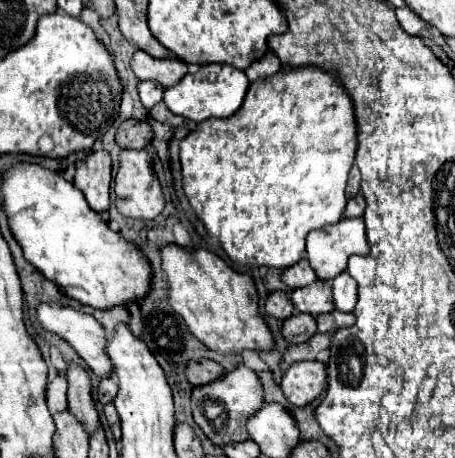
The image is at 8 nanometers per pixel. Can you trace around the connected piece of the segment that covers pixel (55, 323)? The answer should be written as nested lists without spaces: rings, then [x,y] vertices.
[[[41,304],[37,308],[37,320],[39,324],[49,330],[59,334],[61,338],[65,338],[75,350],[77,354],[91,366],[91,370],[99,376],[99,378],[107,378],[113,374],[113,362],[107,356],[107,334],[105,328],[89,314],[83,314],[71,306],[53,306],[53,304]]]

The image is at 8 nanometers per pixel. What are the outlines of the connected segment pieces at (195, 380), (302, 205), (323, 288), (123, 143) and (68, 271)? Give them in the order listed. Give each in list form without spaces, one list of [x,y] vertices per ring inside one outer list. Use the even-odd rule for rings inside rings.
[[[199,360],[197,364],[189,364],[187,376],[193,386],[205,386],[225,376],[225,368],[213,360]]]
[[[283,66],[277,74],[251,82],[247,96],[243,100],[243,106],[237,110],[237,114],[233,114],[229,118],[221,118],[221,120],[205,120],[205,122],[197,124],[197,128],[181,140],[181,166],[183,166],[185,194],[187,194],[193,210],[197,212],[199,220],[205,224],[207,232],[221,242],[223,250],[227,252],[227,256],[233,262],[243,264],[243,266],[275,266],[275,268],[283,270],[303,258],[305,238],[311,230],[317,230],[317,228],[323,228],[329,224],[337,224],[341,220],[341,214],[347,204],[347,198],[345,198],[347,174],[353,166],[355,150],[357,150],[355,108],[353,108],[351,96],[345,92],[347,90],[343,88],[343,82],[333,72],[325,72],[323,68],[317,68],[317,66],[301,66],[301,68]]]
[[[317,280],[315,284],[309,284],[307,288],[295,288],[291,294],[291,300],[295,304],[297,312],[307,312],[311,316],[319,316],[333,310],[333,298],[331,298],[331,282],[329,280]]]
[[[127,120],[117,132],[117,144],[121,148],[145,148],[153,140],[153,130],[149,122]]]
[[[15,164],[5,174],[1,198],[5,214],[9,218],[9,226],[13,230],[13,236],[21,244],[25,258],[47,280],[59,284],[61,288],[69,288],[69,296],[73,296],[71,290],[75,290],[73,298],[77,302],[97,310],[109,310],[113,306],[125,306],[129,302],[145,298],[149,294],[153,270],[147,256],[135,244],[127,242],[119,232],[111,230],[101,214],[89,208],[83,192],[57,172],[45,170],[37,164]]]

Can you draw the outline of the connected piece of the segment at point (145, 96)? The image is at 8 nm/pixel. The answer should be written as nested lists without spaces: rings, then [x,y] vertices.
[[[141,80],[137,84],[137,90],[145,108],[153,108],[157,102],[163,100],[163,86],[153,80]]]

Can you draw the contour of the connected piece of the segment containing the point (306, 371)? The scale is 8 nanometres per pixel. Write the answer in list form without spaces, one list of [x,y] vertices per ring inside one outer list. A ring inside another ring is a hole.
[[[295,362],[283,376],[281,388],[293,406],[307,406],[313,402],[327,384],[325,364],[321,362]]]

